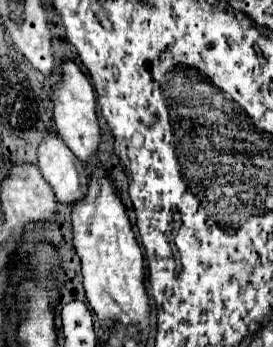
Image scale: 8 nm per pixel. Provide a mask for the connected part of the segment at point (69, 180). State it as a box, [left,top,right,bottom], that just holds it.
[38,134,88,204]

